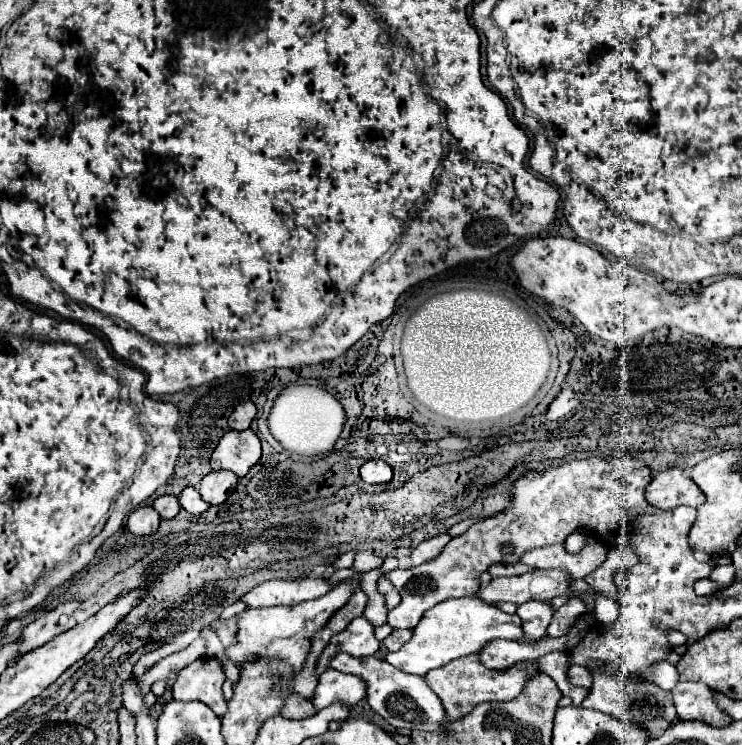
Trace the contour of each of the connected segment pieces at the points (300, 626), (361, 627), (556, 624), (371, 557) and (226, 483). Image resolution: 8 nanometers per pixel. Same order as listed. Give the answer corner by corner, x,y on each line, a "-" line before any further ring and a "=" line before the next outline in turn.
347,580
347,582
339,584
333,592
329,592
313,602
309,600
309,602
297,604
293,608
273,606
273,608
251,608
251,610
241,612
239,614
239,644
235,644
233,648
227,648
225,654
235,664
243,662
243,660
253,660
257,656
273,656
279,660
287,660
293,668
299,670
303,660
307,658
311,634
329,620
329,616
335,612
335,608
339,608
347,602
353,588
355,586
=
355,618
343,632
337,632
335,636
331,636
329,644
323,648
321,656
317,658
317,666
315,666
315,676
319,678
327,668
331,668
331,660
335,654
349,654
355,658
361,656
373,656
379,650
379,642
373,636
373,626
363,618
=
569,600
567,604
563,604
561,608
555,610
553,616
553,622
549,624
549,630
547,630
547,636
551,638
559,638
559,636
565,636
569,632
569,628
575,624
577,616
585,614
585,604
581,600
=
359,552
355,556
355,570
361,570
361,572
367,572
367,570
373,570
373,568
381,568
381,558
373,552
=
213,470
201,480
199,492
209,504
215,506
215,504
223,504
229,498
229,494
235,490
235,486
237,486
237,476
233,476
233,472

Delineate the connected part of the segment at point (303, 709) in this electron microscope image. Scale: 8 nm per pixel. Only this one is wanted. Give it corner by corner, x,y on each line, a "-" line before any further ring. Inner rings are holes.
291,694
287,698
287,704
283,708
283,716
285,718
293,718
293,720
301,720
305,716
311,716
313,714
313,706
309,704
309,700
301,700
297,698
295,694

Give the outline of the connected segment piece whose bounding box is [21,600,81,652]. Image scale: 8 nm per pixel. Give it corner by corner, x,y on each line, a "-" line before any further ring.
69,600
59,604
57,608
43,612
37,620
33,620
31,624
27,624
23,628
21,640
25,640
25,652
35,650
37,646
53,640
55,636
67,632
69,628
75,626
75,618
73,612
81,606
79,600

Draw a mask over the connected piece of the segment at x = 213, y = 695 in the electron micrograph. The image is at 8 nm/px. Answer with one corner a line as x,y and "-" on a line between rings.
199,658
179,670
173,684
175,700
199,700
207,704
217,716
227,712
227,702
222,692
223,668
215,658

